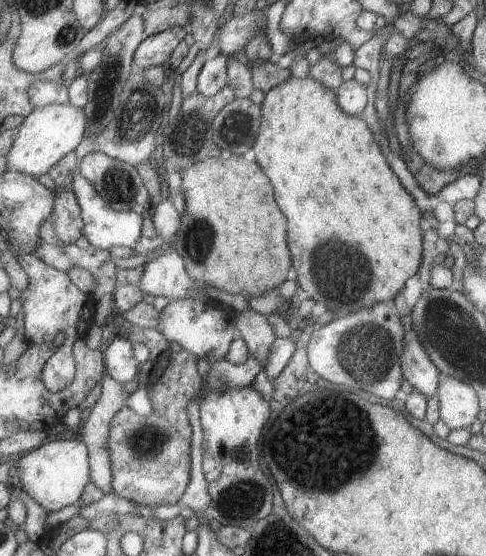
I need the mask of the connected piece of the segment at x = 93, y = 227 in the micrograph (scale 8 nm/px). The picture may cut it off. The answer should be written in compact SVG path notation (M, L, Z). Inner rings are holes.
M79 171L74 188L79 196L83 217L86 223L85 236L97 249L111 250L112 247L129 247L135 249L143 239L145 218L136 210L130 212L117 211L100 193L98 189Z

